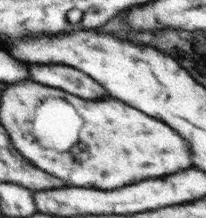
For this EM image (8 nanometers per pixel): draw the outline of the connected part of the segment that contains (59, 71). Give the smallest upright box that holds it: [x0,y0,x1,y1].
[28,64,108,100]

